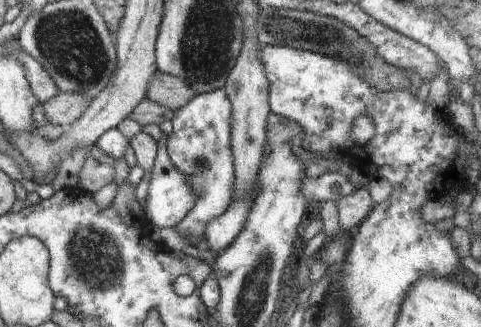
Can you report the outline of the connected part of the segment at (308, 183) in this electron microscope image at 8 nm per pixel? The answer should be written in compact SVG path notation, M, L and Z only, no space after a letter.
M328 171L319 178L305 175L303 186L301 186L301 196L307 205L313 202L320 204L329 200L337 202L341 198L351 196L355 190L357 189L347 177L339 172Z

